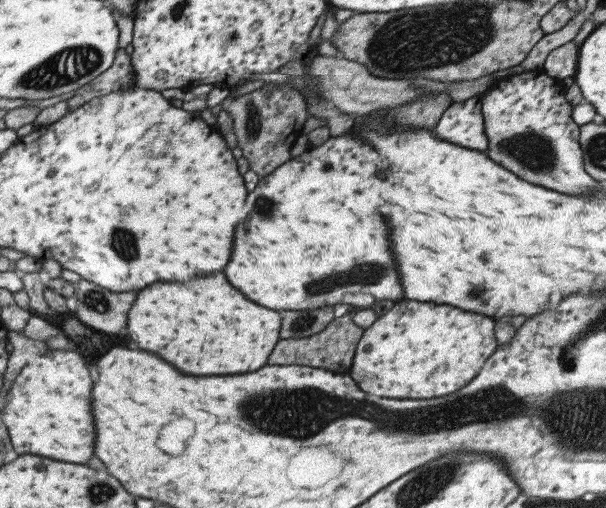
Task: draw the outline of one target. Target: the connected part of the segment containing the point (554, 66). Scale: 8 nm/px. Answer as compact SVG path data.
M572 40L550 52L542 68L550 77L566 79L574 77L579 60L579 46Z

